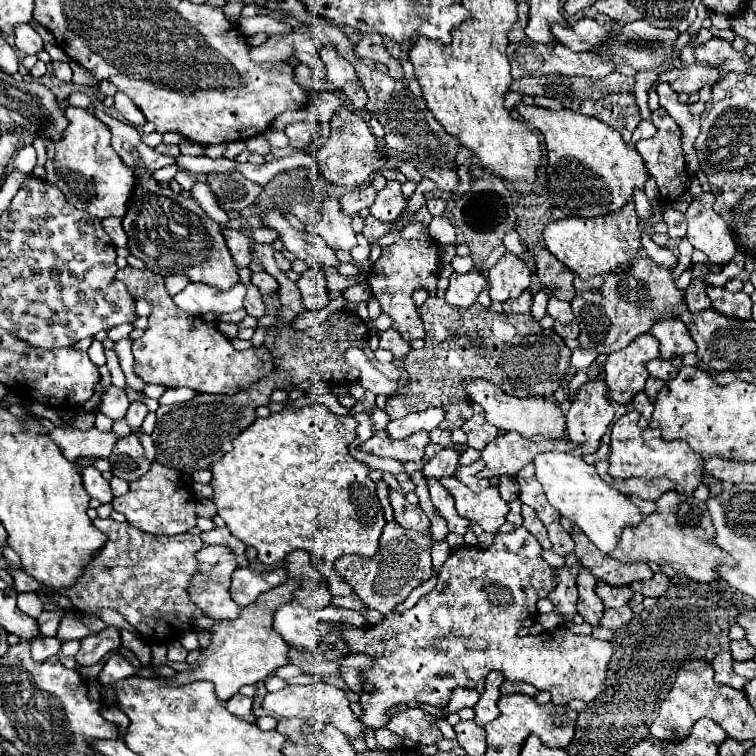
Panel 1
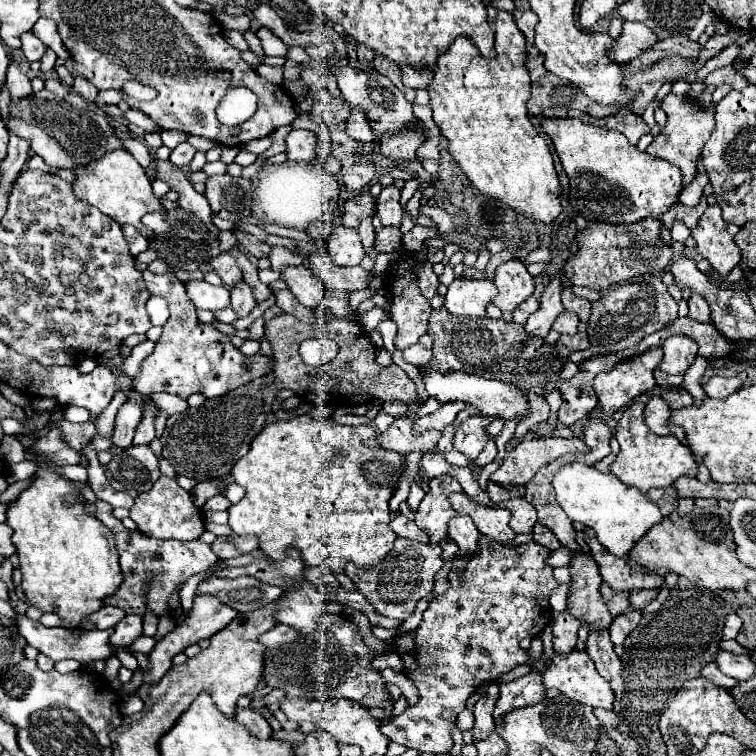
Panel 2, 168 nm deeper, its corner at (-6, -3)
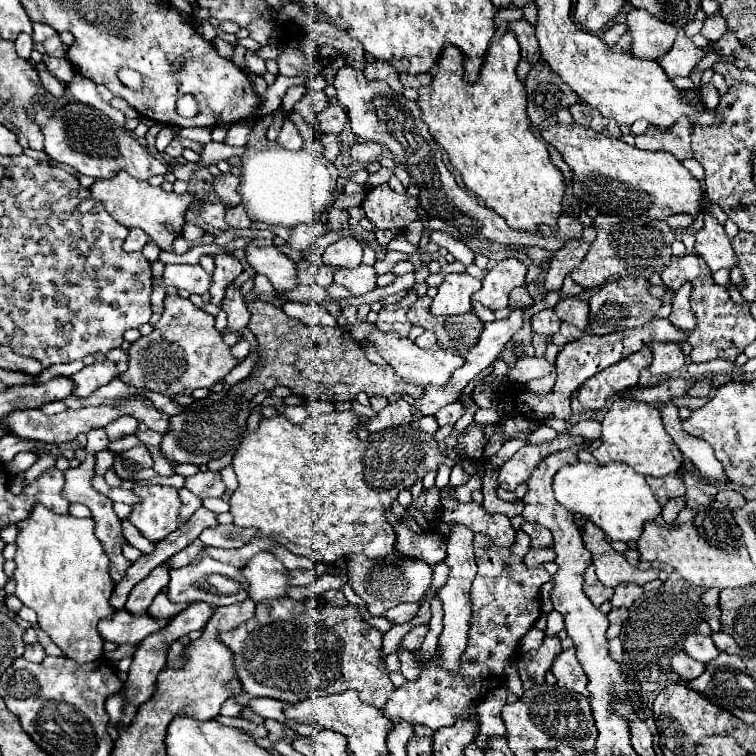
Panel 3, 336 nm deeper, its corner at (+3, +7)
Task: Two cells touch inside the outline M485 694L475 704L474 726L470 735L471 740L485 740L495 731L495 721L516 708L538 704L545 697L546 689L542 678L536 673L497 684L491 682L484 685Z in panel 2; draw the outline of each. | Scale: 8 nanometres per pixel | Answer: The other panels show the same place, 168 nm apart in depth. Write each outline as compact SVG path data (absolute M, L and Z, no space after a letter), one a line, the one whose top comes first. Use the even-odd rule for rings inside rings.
M527 673L513 682L499 683L499 698L495 703L494 720L500 721L501 716L516 708L538 704L545 697L546 689L542 678L536 673Z
M496 682L484 685L485 694L477 700L475 704L474 715L474 726L470 735L471 740L485 740L490 734L495 731L495 721L493 712L495 703L499 698L499 685Z

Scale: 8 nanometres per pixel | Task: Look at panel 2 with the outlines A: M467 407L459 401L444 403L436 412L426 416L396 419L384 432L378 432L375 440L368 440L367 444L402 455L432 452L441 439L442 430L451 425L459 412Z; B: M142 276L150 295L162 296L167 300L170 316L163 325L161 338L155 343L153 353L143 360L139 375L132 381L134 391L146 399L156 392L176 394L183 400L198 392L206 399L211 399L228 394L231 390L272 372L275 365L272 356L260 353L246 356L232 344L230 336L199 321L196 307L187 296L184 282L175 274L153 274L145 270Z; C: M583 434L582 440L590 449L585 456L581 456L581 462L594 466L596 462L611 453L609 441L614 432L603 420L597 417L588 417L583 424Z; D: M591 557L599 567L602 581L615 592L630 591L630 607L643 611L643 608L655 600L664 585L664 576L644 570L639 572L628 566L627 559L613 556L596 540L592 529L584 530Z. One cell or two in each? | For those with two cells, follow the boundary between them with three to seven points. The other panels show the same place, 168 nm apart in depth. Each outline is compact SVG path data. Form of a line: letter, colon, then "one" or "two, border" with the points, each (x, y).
A: two, border (413, 419), (411, 430), (415, 434), (432, 428), (441, 431)
B: one
C: one
D: two, border (660, 588), (634, 588), (629, 590)

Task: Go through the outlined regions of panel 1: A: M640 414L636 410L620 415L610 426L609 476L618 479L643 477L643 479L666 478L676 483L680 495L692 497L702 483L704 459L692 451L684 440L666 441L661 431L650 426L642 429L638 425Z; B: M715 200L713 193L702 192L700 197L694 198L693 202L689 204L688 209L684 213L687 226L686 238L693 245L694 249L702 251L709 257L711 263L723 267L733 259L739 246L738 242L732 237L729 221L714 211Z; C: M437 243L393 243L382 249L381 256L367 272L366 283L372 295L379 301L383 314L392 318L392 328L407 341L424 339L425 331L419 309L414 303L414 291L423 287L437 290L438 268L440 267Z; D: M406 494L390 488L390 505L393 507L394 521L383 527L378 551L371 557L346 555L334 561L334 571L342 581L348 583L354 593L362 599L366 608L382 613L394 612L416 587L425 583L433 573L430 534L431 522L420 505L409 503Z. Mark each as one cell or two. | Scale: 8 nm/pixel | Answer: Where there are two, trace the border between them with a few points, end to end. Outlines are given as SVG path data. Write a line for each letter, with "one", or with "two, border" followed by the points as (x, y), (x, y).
A: one
B: one
C: one
D: two, border (394, 520), (404, 528), (429, 532)

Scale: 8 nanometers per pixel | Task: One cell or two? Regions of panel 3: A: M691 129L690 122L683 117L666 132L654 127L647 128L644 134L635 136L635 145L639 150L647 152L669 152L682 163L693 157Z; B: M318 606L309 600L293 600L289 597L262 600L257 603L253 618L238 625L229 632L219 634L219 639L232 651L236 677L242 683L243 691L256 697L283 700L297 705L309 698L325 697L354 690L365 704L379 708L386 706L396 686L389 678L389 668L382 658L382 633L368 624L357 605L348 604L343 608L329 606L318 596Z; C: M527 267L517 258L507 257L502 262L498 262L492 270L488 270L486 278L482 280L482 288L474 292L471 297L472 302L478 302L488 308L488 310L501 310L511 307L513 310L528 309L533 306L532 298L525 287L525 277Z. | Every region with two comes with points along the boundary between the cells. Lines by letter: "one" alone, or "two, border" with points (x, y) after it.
A: one
B: one
C: two, border (524, 286), (519, 285), (509, 295), (509, 306)

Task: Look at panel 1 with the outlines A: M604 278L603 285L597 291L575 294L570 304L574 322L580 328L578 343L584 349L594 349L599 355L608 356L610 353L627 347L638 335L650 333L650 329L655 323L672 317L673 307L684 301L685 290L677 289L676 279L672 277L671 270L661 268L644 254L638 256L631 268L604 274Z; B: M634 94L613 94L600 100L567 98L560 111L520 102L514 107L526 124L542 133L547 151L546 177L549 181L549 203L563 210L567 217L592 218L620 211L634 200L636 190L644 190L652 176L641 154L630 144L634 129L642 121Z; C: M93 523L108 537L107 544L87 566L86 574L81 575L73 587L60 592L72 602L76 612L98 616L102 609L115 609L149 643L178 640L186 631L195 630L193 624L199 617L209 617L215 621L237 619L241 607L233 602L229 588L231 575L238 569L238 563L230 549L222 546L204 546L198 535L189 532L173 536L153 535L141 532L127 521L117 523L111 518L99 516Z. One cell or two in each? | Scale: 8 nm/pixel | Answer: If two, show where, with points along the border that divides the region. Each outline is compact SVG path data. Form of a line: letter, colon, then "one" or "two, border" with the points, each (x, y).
A: one
B: two, border (564, 108), (572, 108), (602, 120), (609, 124), (626, 143), (629, 143)
C: two, border (203, 545), (195, 555), (197, 564), (188, 583), (187, 592), (190, 600), (204, 616)

